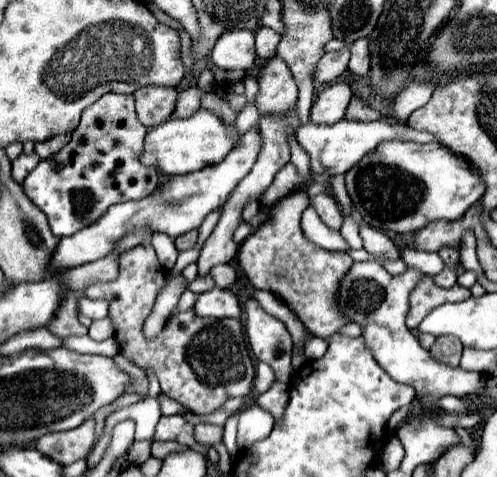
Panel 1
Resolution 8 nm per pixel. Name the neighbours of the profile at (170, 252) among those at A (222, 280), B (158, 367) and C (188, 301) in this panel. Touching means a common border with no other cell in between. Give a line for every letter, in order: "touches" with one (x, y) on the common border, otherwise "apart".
A: apart
B: touches (156, 256)
C: apart

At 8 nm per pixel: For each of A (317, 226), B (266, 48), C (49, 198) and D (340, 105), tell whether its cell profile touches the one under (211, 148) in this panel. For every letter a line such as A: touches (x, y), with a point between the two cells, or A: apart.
A: apart
B: apart
C: touches (142, 162)
D: apart

